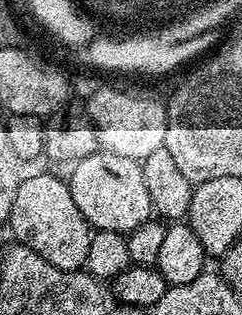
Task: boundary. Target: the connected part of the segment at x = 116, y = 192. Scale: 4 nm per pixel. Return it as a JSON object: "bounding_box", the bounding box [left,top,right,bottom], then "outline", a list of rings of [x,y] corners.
{"bounding_box":[67,150,154,234],"outline":[[[98,150],[76,161],[72,168],[73,173],[67,176],[71,198],[75,198],[75,206],[79,206],[79,214],[83,214],[90,229],[128,234],[143,226],[154,215],[138,161],[123,158],[114,152]]]}

